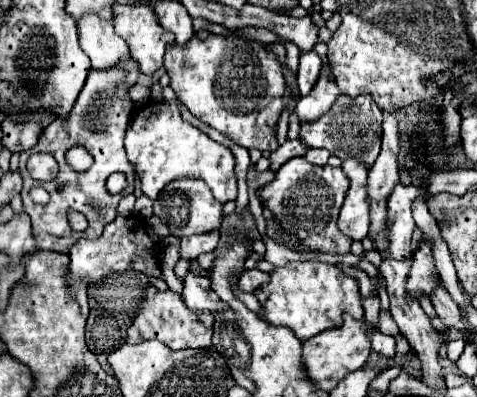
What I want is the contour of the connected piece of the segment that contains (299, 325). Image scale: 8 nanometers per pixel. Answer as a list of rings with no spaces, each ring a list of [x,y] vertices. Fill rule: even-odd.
[[[318,261],[288,263],[286,267],[274,269],[274,273],[270,273],[270,283],[258,287],[254,295],[262,303],[268,323],[292,329],[300,341],[306,341],[326,329],[340,327],[344,313],[350,313],[354,319],[364,317],[358,281],[344,275],[336,265]]]

